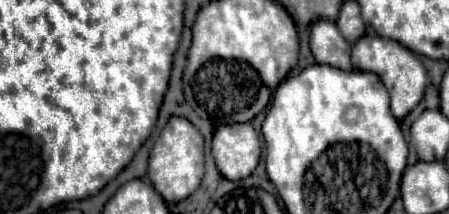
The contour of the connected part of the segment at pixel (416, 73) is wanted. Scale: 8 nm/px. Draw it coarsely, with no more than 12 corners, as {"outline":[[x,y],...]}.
{"outline":[[363,35],[355,69],[377,73],[403,119],[421,99],[427,73],[397,41]]}

